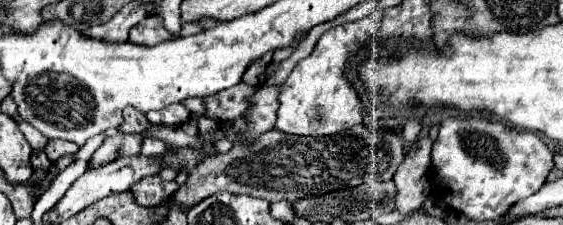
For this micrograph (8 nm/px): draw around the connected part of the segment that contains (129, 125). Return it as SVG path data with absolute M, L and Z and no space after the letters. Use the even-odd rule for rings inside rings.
M125 108L123 110L123 126L119 126L121 132L127 134L145 134L153 124L145 118L143 112L139 112L137 108Z

